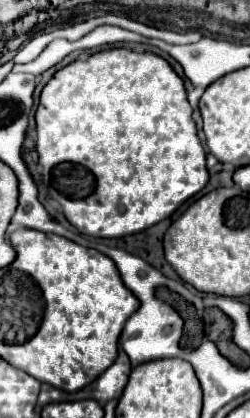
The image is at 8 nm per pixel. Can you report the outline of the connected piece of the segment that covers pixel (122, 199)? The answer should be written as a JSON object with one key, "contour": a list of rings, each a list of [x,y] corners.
{"contour":[[[109,49],[93,53],[85,61],[73,61],[67,67],[59,69],[53,79],[43,87],[41,101],[37,107],[37,151],[39,151],[39,163],[43,167],[43,177],[49,183],[49,195],[59,201],[63,207],[65,217],[71,225],[75,225],[81,233],[93,235],[93,237],[125,237],[131,233],[145,231],[159,221],[173,215],[187,199],[197,195],[209,181],[209,173],[205,169],[205,149],[197,137],[197,127],[193,121],[193,109],[187,101],[187,93],[183,87],[183,81],[173,71],[173,67],[155,53],[135,53],[129,49]]]}

